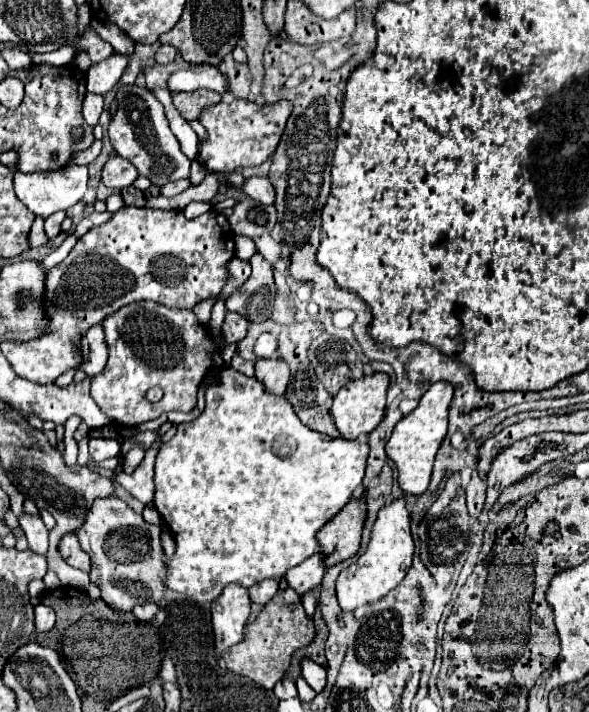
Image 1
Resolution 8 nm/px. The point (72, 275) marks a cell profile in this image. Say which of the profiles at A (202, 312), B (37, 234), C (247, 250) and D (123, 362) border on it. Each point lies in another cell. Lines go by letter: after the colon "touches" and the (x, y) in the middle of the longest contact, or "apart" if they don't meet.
A: touches (203, 300)
B: apart
C: touches (234, 246)
D: touches (148, 300)

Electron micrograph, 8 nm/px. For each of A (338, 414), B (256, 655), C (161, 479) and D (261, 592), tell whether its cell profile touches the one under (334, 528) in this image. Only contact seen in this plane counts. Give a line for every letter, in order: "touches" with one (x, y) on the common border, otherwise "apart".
A: apart
B: apart
C: touches (326, 523)
D: apart

